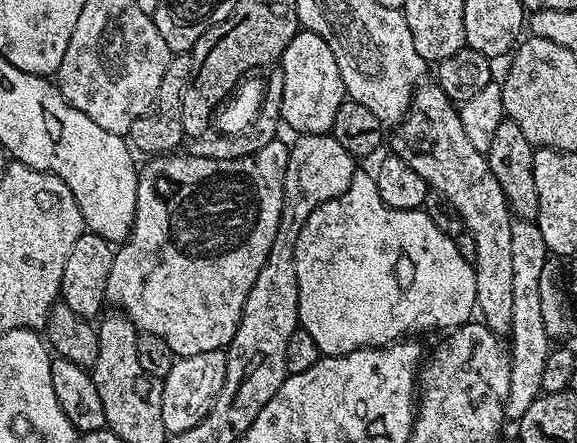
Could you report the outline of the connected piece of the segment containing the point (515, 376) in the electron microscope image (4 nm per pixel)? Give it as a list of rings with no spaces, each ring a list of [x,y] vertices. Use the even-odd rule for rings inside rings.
[[[511,235],[512,265],[519,267],[521,273],[512,277],[512,310],[511,325],[507,332],[508,354],[511,356],[509,364],[509,397],[505,404],[505,414],[513,421],[520,420],[521,414],[535,401],[538,395],[542,394],[541,378],[543,377],[544,363],[551,350],[551,337],[543,325],[543,315],[539,305],[539,273],[543,273],[543,265],[547,258],[547,248],[541,235]]]

